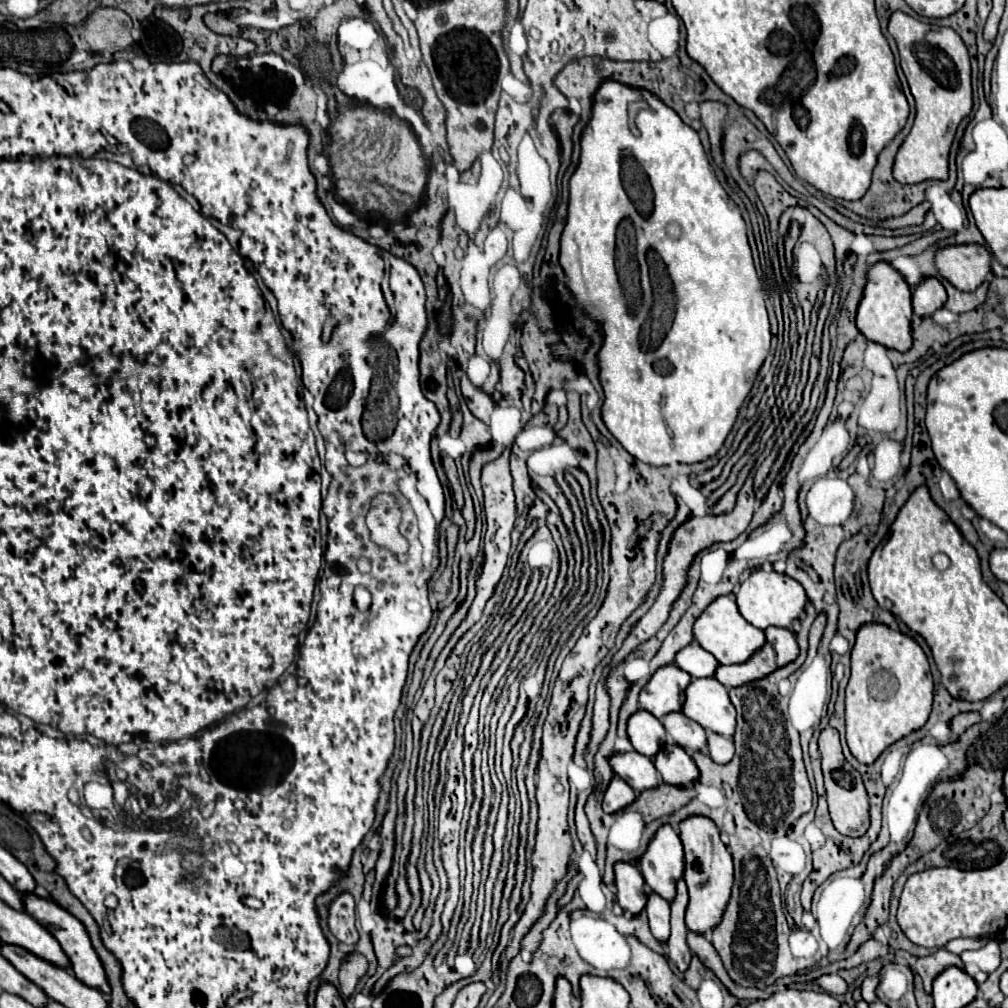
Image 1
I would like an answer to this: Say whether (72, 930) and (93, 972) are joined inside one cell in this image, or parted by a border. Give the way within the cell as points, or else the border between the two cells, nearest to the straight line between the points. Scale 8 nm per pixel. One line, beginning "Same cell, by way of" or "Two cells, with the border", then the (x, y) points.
Same cell, by way of (82, 947)

